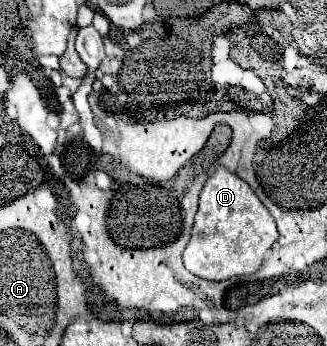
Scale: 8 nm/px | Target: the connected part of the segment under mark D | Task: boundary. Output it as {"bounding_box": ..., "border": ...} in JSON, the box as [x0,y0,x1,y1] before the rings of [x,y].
{"bounding_box":[184,167,276,281],"border":[[[218,167],[200,193],[200,207],[192,227],[190,243],[184,249],[184,267],[196,277],[208,281],[226,281],[238,275],[250,275],[262,265],[264,253],[276,241],[274,217],[254,195],[250,185],[226,167]]]}

